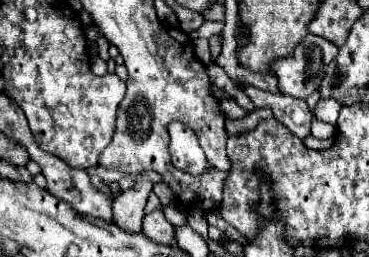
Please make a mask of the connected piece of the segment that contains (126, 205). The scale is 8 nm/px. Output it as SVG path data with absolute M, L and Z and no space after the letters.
M139 177L135 181L135 187L129 191L121 191L113 199L113 221L119 225L119 229L127 233L139 233L141 231L141 219L143 209L147 203L147 197L153 189L153 183L149 179Z

